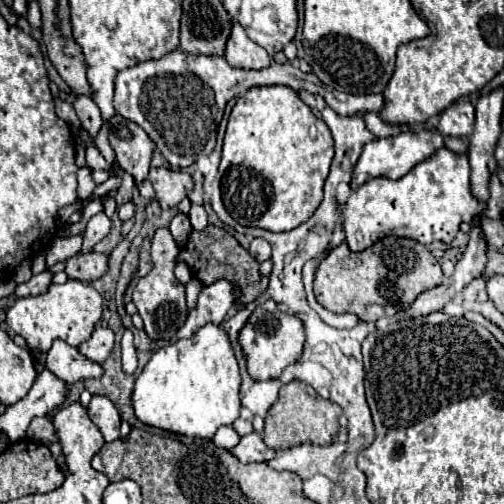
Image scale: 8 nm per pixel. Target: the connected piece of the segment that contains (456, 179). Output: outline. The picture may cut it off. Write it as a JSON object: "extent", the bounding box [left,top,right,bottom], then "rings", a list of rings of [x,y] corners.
{"extent":[342,147,486,253],"rings":[[[442,147],[396,181],[376,177],[354,191],[342,213],[346,235],[344,241],[354,253],[372,247],[372,243],[388,235],[414,239],[426,247],[434,241],[452,243],[460,231],[460,223],[472,223],[474,217],[482,215],[484,211],[486,205],[474,199],[470,193],[468,157],[456,155]]]}

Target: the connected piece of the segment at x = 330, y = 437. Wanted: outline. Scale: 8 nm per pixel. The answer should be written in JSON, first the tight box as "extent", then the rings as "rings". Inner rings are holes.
{"extent":[264,381,342,451],"rings":[[[290,381],[280,389],[278,401],[270,407],[266,417],[266,429],[264,429],[264,443],[270,449],[282,451],[290,449],[294,445],[302,443],[316,443],[316,445],[328,445],[338,437],[338,417],[342,415],[342,409],[320,397],[314,387],[310,387],[304,381]]]}

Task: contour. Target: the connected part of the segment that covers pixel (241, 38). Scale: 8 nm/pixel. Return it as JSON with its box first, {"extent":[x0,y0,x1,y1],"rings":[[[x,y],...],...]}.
{"extent":[226,23,272,69],"rings":[[[232,23],[232,33],[226,43],[226,61],[238,69],[264,69],[272,65],[272,57],[258,43],[248,39],[242,25]]]}

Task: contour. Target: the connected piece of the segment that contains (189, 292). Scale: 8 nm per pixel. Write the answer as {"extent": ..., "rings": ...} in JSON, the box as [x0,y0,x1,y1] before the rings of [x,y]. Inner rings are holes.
{"extent":[186,277,204,309],"rings":[[[192,277],[186,283],[186,303],[188,303],[188,309],[196,307],[196,297],[202,291],[202,287],[204,287],[204,283],[200,283],[200,279],[196,279],[196,277]]]}

